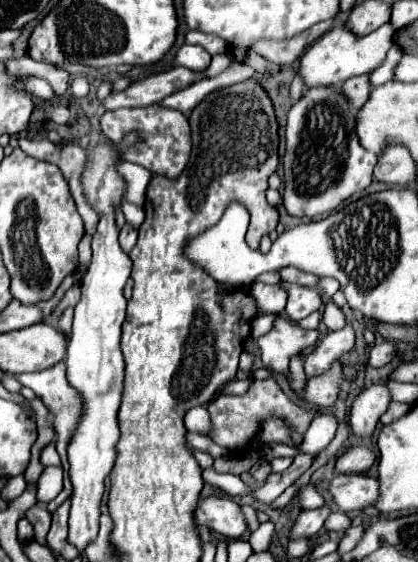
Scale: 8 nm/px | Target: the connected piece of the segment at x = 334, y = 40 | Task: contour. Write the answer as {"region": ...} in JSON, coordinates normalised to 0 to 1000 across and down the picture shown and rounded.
{"region":[[[933,39],[873,66],[840,59],[830,44],[797,48],[730,91],[730,98],[720,101],[715,133],[725,137],[730,151],[744,155],[744,151],[811,151],[835,137],[888,130],[921,109],[921,98],[940,80],[935,77],[940,60],[943,52]]]}

